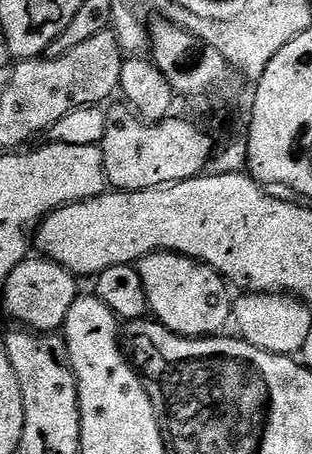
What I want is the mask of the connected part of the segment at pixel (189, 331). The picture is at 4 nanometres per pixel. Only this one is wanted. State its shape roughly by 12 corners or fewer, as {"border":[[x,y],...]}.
{"border":[[183,253],[136,265],[148,309],[183,337],[232,321],[232,292]]}

